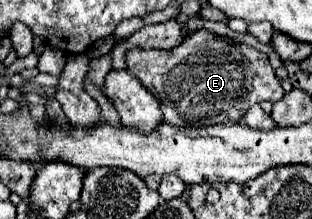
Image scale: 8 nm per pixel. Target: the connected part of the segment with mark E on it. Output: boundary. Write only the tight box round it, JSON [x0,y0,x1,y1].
[126,30,284,126]

